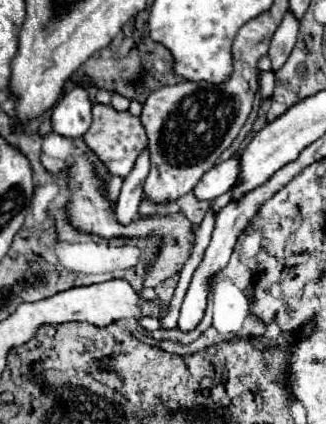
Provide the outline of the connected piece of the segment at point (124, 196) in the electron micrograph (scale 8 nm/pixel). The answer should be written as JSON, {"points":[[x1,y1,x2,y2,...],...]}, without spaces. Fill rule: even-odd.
{"points":[[142,149,142,153,134,163,134,169,124,179,120,197,116,201,116,215,120,223,130,223,138,215,138,205,142,201,142,187,148,177,148,171,150,171,150,151]]}

